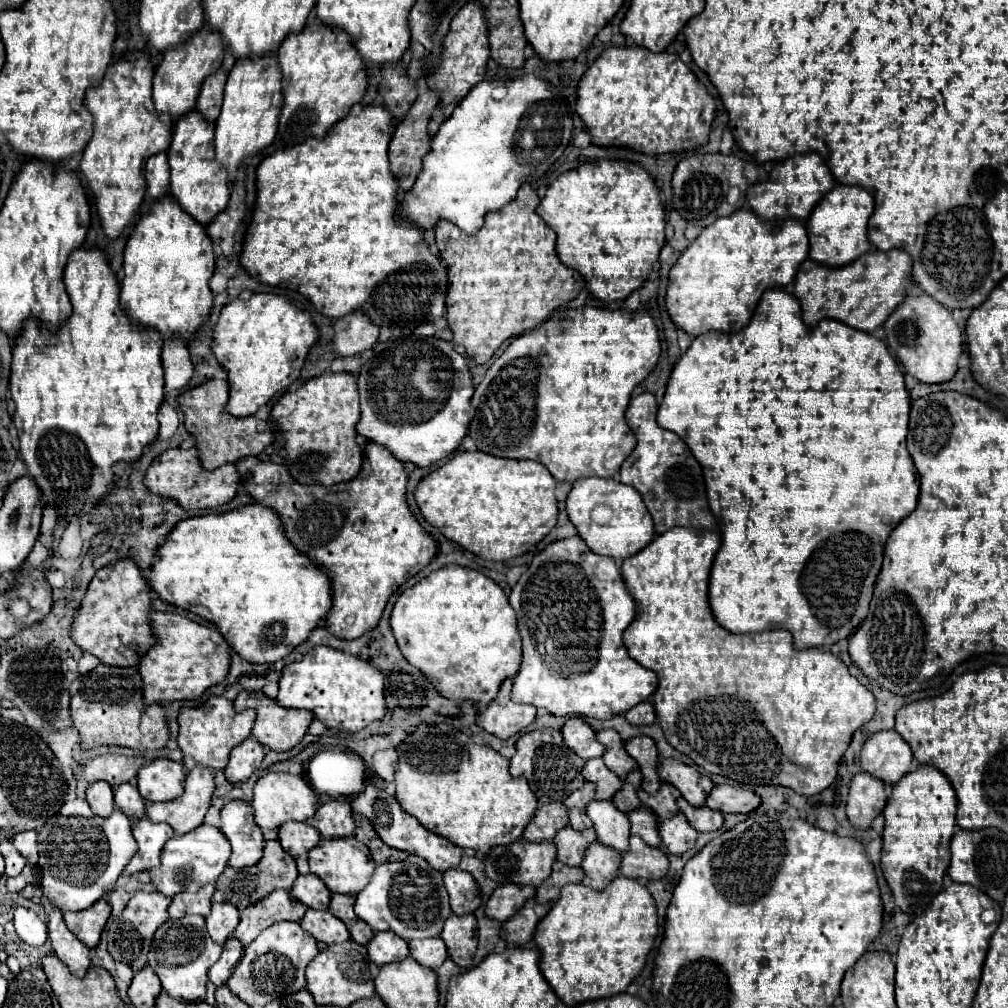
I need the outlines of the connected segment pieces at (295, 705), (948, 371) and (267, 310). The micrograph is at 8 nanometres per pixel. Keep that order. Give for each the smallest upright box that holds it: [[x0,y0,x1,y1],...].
[[277,647,387,731],[883,297,963,385],[211,293,317,417]]

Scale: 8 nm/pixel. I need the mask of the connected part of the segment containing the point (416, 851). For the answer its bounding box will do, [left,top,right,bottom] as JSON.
[351,785,463,871]

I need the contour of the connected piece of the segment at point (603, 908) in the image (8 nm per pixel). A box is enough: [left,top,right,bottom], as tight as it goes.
[533,877,657,1007]

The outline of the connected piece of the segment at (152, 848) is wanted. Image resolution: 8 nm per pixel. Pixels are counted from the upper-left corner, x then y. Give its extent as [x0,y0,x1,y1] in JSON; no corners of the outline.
[123,817,175,875]

